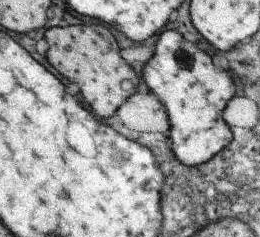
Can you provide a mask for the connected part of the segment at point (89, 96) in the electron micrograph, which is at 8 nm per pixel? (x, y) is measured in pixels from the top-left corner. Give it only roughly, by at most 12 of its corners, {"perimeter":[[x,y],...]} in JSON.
{"perimeter":[[104,24],[52,27],[46,58],[100,118],[138,90]]}

